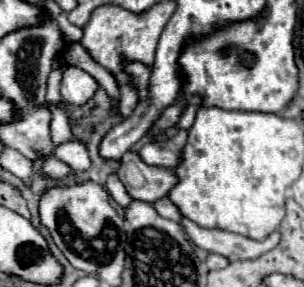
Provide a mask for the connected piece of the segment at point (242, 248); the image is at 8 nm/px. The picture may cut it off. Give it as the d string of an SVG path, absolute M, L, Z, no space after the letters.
M181 217L179 225L183 227L185 235L201 249L209 253L217 253L223 257L239 255L239 259L257 259L263 253L271 251L279 243L279 233L271 233L263 241L253 241L249 237L241 237L237 233L229 233L223 229L203 229L197 223L189 221L187 217Z

